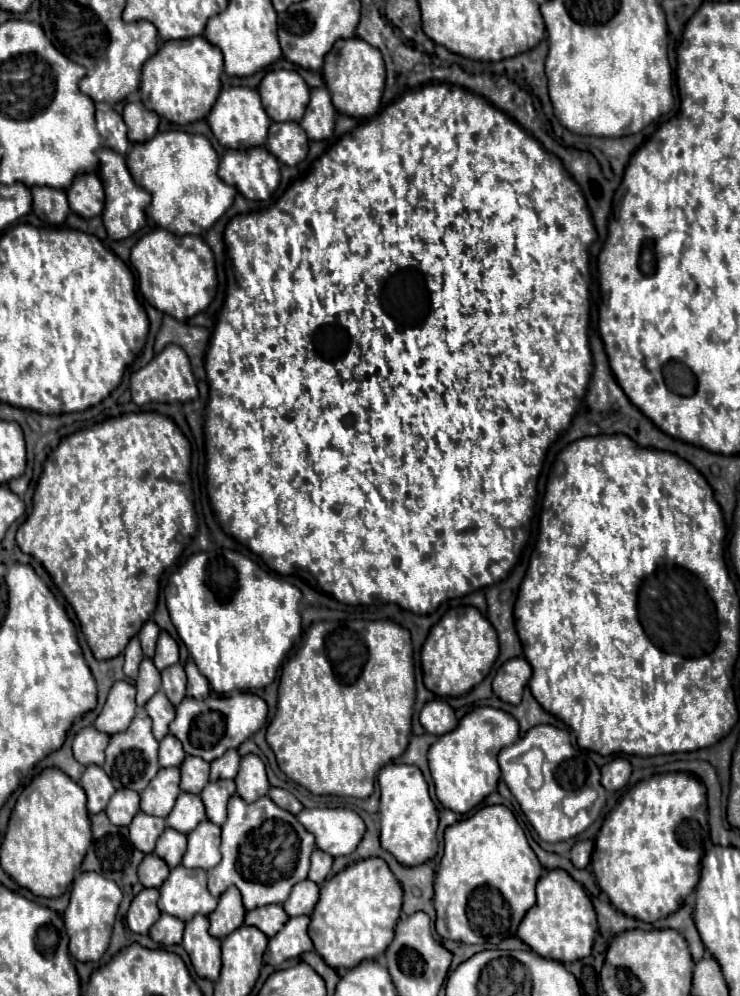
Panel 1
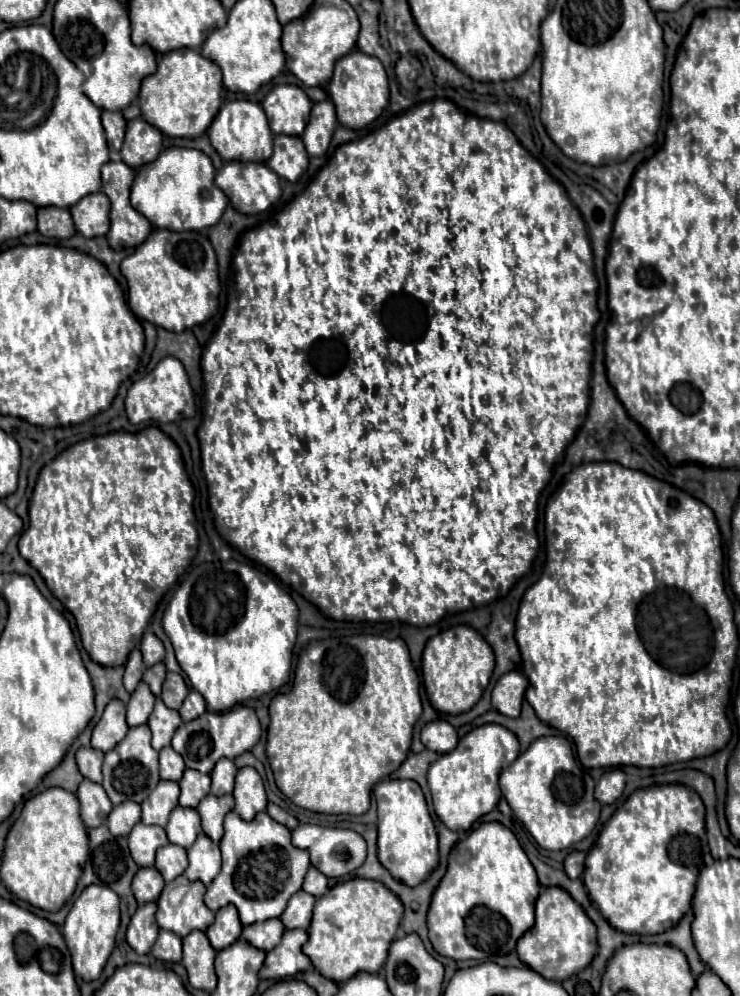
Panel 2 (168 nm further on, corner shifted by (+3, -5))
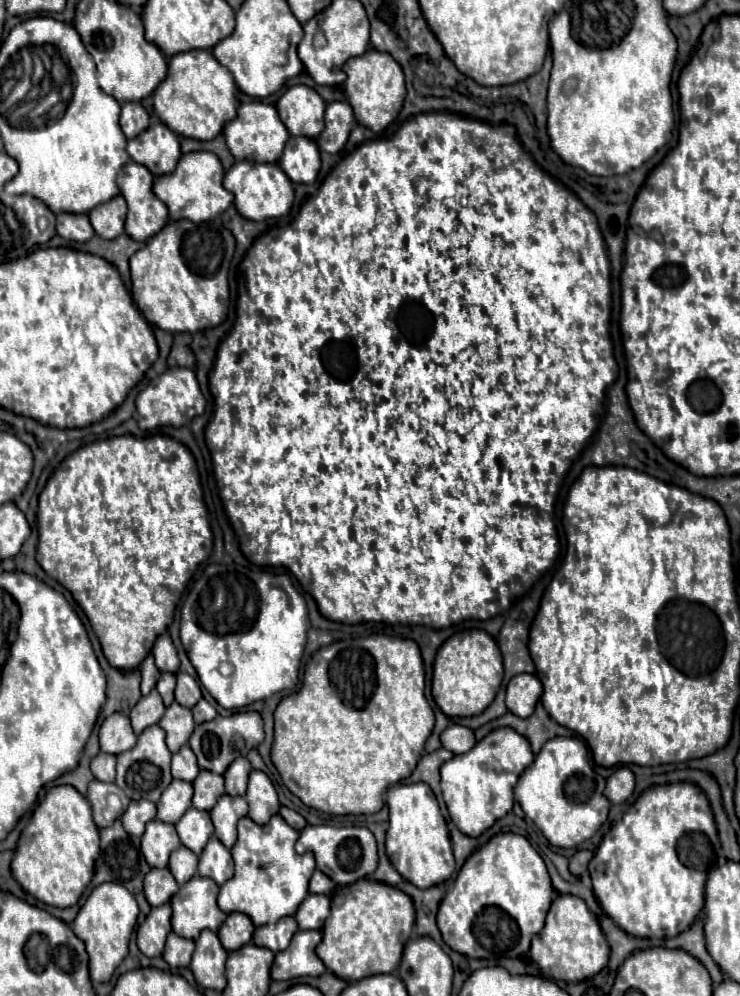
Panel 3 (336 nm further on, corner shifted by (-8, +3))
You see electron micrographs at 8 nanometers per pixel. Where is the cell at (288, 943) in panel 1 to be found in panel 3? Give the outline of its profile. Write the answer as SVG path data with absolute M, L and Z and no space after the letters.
M298 930L286 950L278 952L272 964L272 980L290 980L298 976L320 976L324 962L316 956L322 934L318 930Z

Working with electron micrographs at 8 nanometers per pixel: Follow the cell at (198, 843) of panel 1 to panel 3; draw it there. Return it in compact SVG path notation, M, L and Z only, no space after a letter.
M216 836L208 840L208 844L200 854L198 874L212 878L216 884L224 884L234 874L234 862L230 850Z

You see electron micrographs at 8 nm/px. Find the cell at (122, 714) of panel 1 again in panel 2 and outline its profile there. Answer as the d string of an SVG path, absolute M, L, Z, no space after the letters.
M111 700L107 704L101 720L93 728L91 746L95 750L109 752L109 750L113 750L113 746L117 746L125 738L127 730L129 730L129 726L125 722L125 704L121 700Z

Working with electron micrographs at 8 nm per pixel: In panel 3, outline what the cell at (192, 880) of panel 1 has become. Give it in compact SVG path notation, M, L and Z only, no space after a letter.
M194 876L172 896L172 930L196 940L200 930L218 930L226 914L216 904L218 884L212 878Z

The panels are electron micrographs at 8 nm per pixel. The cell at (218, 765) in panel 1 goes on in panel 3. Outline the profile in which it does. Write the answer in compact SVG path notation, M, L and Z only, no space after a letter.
M240 756L236 758L228 770L224 772L224 780L226 780L226 794L230 796L244 796L246 794L246 786L248 786L248 776L250 776L250 762Z

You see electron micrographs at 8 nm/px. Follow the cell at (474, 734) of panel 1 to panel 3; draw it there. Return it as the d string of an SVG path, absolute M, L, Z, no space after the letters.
M496 728L486 734L472 750L458 754L440 768L442 794L452 822L466 836L480 836L498 818L514 806L514 784L520 772L532 764L532 750L528 740L512 728Z

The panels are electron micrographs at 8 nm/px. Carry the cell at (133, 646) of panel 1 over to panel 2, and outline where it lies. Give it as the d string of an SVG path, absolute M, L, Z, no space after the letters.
M135 648L135 650L129 654L129 660L127 660L127 664L125 664L125 676L123 676L123 684L125 684L125 688L127 688L129 694L133 694L133 690L135 690L137 684L141 682L143 670L145 670L145 664L143 664L141 652L139 652L139 648Z

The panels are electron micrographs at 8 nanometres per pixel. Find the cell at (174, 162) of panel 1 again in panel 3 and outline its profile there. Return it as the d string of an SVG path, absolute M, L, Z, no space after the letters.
M198 150L198 152L182 154L174 172L156 176L152 192L158 200L162 200L166 204L172 220L188 218L190 222L204 222L204 220L210 220L216 214L224 212L234 202L232 194L228 194L228 190L224 190L222 178L224 178L224 168L222 168L218 156L212 152Z

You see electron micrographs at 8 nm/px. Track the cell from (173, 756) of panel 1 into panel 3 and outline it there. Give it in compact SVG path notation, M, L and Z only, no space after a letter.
M182 746L178 752L172 754L172 776L174 778L192 782L198 772L200 772L200 768L196 764L196 756L192 754L192 750L188 746Z

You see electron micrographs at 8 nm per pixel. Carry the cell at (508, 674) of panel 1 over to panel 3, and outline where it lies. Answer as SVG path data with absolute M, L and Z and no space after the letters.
M518 674L508 682L506 706L512 714L528 718L534 712L543 693L542 682L534 674Z

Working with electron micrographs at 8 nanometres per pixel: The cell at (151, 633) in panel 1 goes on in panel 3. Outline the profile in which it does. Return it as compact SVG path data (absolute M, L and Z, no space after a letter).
M168 632L160 634L152 646L152 654L156 658L156 666L160 670L172 670L176 672L178 666L180 666L180 660L178 660L178 654L176 654L176 648L172 644L172 638Z

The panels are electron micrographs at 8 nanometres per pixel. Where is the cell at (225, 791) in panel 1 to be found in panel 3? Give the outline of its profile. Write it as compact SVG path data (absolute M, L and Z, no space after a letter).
M224 794L218 798L216 806L210 810L214 828L216 828L216 838L220 838L220 842L228 848L234 846L236 842L236 824L242 816L246 816L248 812L248 804L244 800L244 796L230 796Z

